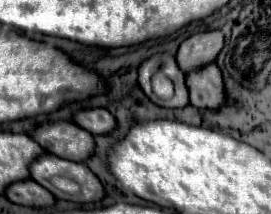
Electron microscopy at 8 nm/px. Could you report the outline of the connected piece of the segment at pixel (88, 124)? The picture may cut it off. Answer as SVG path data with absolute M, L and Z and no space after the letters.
M106 109L80 111L74 119L82 129L90 131L92 135L108 135L116 129L116 119Z

